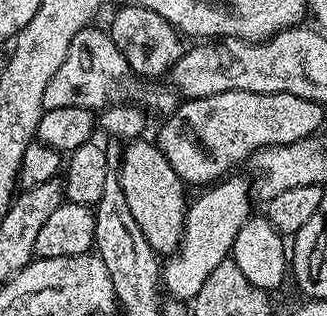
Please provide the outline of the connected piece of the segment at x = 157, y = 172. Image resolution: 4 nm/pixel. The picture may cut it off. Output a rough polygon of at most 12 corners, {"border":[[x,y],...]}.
{"border":[[158,144],[124,148],[120,185],[149,247],[174,253],[189,197]]}

